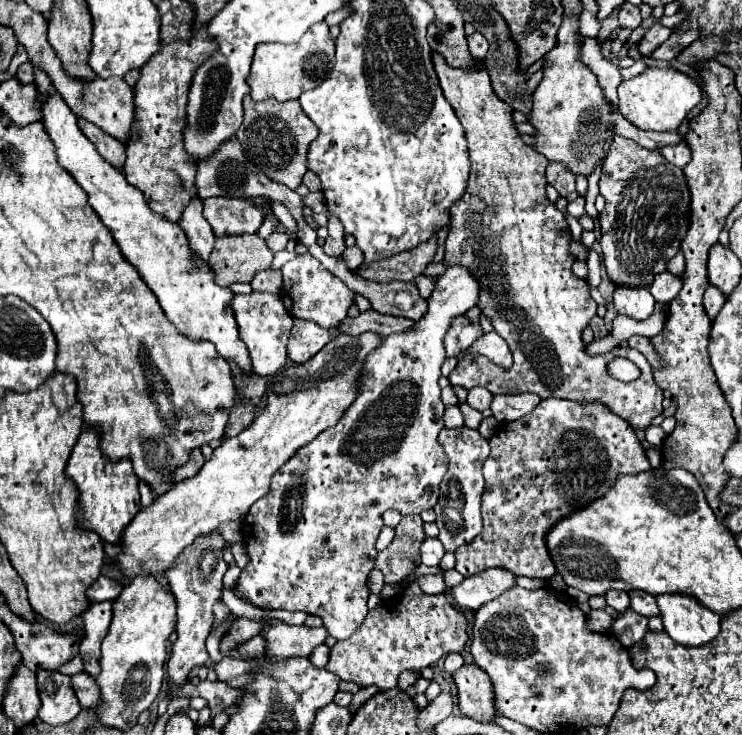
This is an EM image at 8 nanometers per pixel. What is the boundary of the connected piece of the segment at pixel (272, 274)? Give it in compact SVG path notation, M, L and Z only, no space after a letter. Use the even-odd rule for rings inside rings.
M266 270L258 272L250 282L254 292L280 292L282 290L282 272L280 270Z

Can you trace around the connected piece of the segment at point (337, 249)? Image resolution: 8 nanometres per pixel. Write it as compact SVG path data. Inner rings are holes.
M328 208L324 210L324 214L328 216L328 238L324 242L324 252L328 256L340 256L344 252L344 228L342 228L342 222L332 214L328 212Z

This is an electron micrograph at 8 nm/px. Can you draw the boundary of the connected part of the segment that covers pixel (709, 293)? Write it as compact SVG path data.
M708 286L708 290L704 292L704 310L706 310L710 320L714 320L718 316L718 312L724 306L724 302L726 302L726 298L718 292L718 288L710 288Z

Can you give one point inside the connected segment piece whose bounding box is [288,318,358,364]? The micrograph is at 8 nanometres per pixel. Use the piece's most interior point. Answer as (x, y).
(306, 338)

